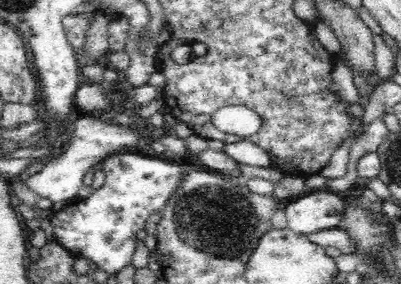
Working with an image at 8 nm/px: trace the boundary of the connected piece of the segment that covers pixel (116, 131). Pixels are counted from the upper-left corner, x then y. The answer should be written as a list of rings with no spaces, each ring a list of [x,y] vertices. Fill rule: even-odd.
[[[84,113],[80,119],[74,121],[74,131],[68,144],[64,145],[62,153],[44,162],[42,171],[34,173],[24,181],[34,195],[50,199],[52,203],[58,203],[58,201],[68,203],[69,200],[78,196],[78,190],[83,185],[82,179],[87,171],[97,169],[107,156],[124,153],[127,147],[136,147],[141,138],[140,129],[134,126],[104,123]]]

